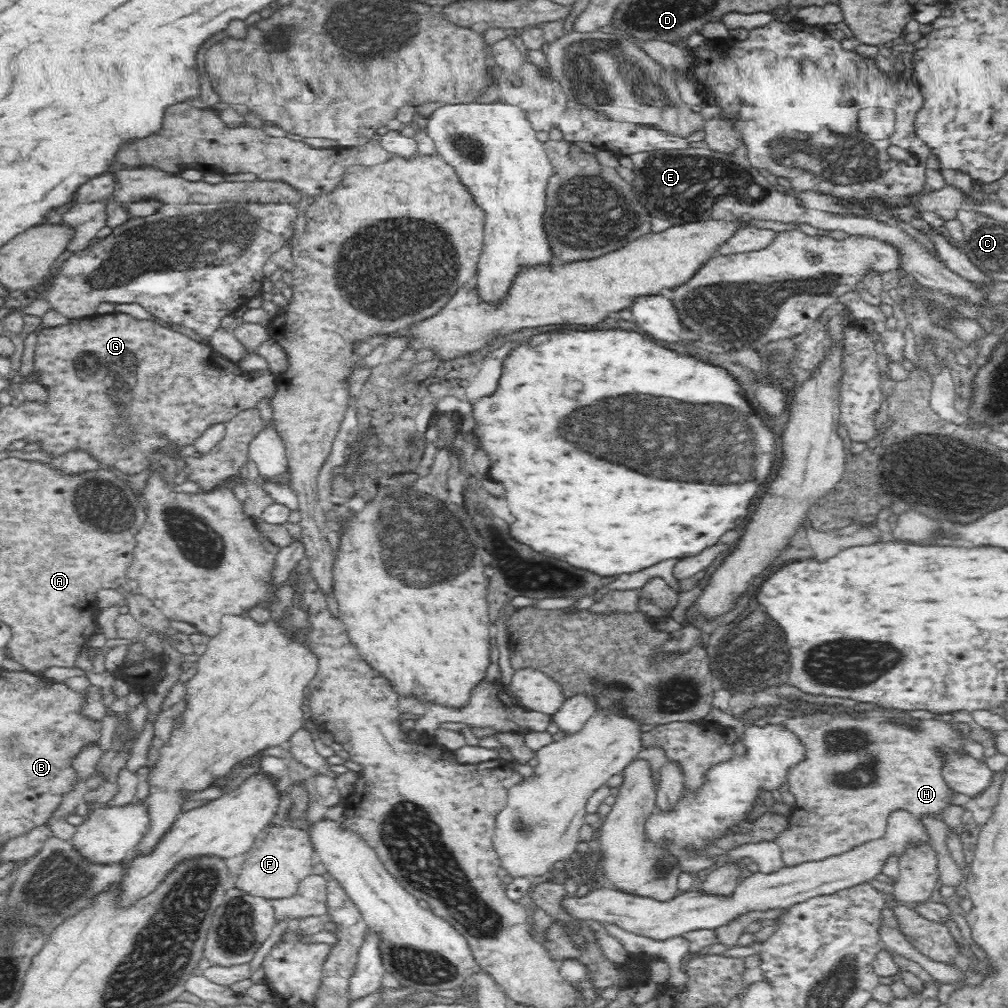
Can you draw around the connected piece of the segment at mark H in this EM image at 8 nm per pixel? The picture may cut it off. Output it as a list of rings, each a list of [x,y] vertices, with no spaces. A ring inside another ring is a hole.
[[[862,704],[849,711],[824,710],[797,716],[779,717],[794,734],[804,740],[808,748],[808,740],[812,744],[812,754],[806,756],[800,768],[788,772],[788,790],[796,796],[796,818],[789,818],[789,825],[776,838],[785,866],[792,866],[808,861],[824,860],[828,856],[836,856],[858,844],[882,836],[887,826],[886,818],[894,810],[910,812],[912,817],[922,820],[924,817],[940,819],[944,808],[951,806],[953,790],[943,778],[943,770],[947,766],[946,750],[958,754],[966,754],[963,744],[972,740],[970,728],[953,722],[951,715],[912,716],[912,712],[904,712],[902,708],[878,708],[878,705]],[[876,760],[878,776],[872,780],[868,774],[868,766]]]

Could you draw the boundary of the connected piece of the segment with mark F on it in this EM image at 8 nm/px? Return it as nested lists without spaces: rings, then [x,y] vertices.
[[[277,821],[263,830],[256,842],[258,844],[244,854],[245,860],[238,871],[236,888],[266,899],[288,898],[296,894],[299,883],[312,875],[316,861],[313,844],[306,830]]]

